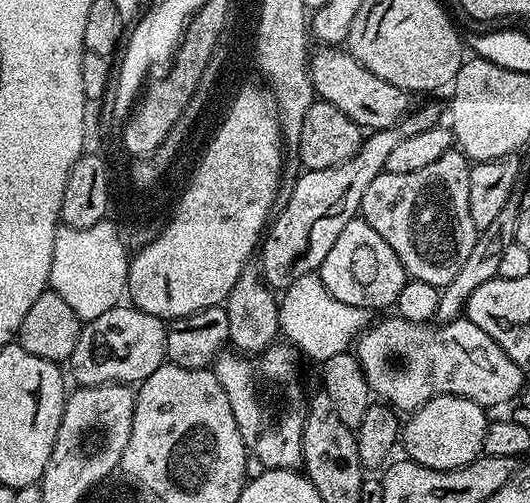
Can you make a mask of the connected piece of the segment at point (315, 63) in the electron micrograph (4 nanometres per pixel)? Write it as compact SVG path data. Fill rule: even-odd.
M317 48L309 60L309 77L313 79L316 97L322 102L330 102L343 116L350 118L355 125L366 131L386 130L397 125L410 113L410 91L395 88L387 80L379 80L345 48Z

